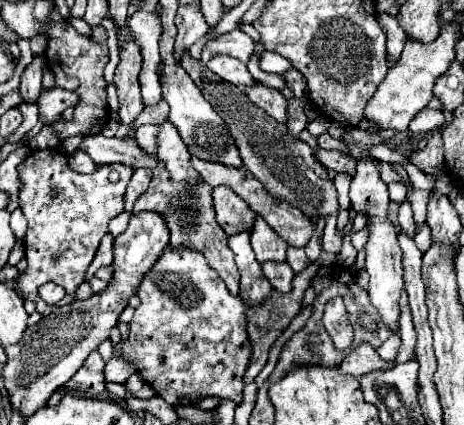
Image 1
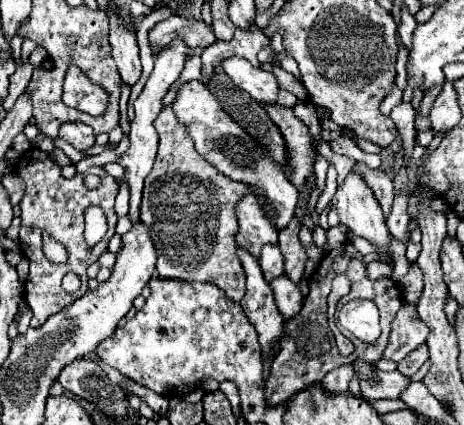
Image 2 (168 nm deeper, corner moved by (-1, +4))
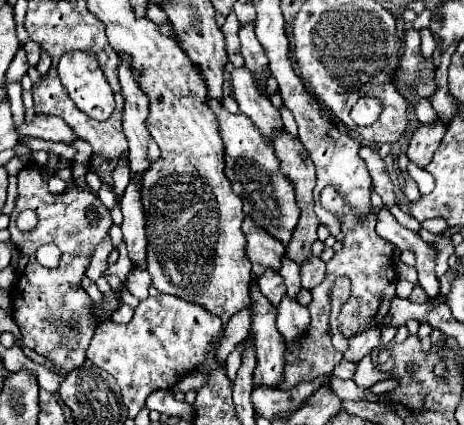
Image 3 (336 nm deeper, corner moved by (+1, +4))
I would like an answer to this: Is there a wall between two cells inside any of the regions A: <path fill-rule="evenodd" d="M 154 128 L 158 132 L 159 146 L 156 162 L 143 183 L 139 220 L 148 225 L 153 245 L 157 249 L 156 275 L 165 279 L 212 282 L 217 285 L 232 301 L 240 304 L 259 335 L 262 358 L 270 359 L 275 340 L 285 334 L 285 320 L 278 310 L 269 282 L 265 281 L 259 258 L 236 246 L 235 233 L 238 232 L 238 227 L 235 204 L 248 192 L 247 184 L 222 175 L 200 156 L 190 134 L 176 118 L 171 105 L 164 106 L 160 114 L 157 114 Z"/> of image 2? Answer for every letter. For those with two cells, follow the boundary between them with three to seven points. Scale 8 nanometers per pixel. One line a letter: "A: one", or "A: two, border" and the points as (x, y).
A: two, border (237, 246), (236, 256), (245, 277), (245, 291), (239, 300), (240, 303)

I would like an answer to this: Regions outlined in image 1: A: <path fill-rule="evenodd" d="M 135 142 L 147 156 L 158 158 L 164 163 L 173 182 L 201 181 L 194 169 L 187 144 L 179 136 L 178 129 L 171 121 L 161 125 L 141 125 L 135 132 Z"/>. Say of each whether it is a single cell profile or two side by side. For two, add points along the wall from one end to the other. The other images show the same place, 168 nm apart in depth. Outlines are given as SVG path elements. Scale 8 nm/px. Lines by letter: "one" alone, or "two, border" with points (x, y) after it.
A: two, border (160, 125), (156, 135), (158, 157)

